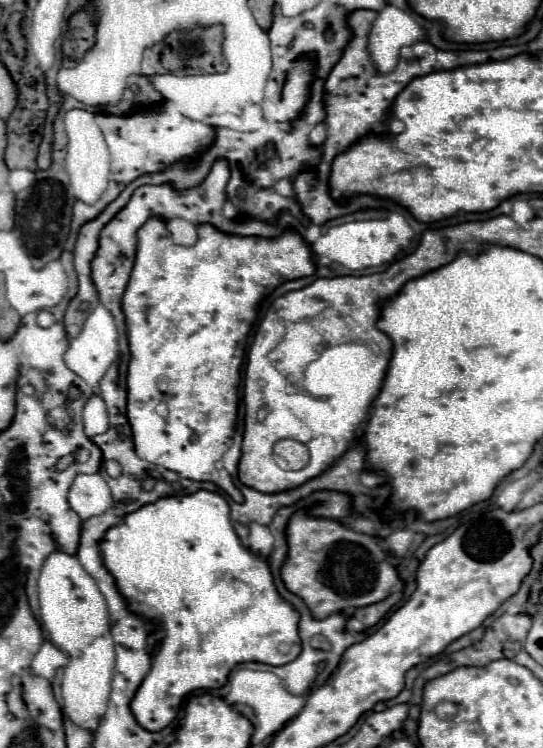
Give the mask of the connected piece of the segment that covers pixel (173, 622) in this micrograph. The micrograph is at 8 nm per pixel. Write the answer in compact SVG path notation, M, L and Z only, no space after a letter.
M201 489L201 491L191 493L191 495L161 497L155 503L143 505L141 509L125 515L125 519L119 525L107 529L107 533L103 535L103 541L99 541L99 549L101 549L103 563L105 563L107 571L113 575L115 585L117 585L119 593L123 595L125 603L129 605L129 609L135 615L139 615L141 619L145 619L147 623L155 623L159 629L165 631L165 637L159 641L159 651L153 655L151 671L147 673L147 677L143 679L143 685L137 689L137 693L131 701L131 711L133 711L135 721L139 725L143 725L147 731L165 729L175 719L175 713L169 713L169 711L177 711L179 705L181 705L181 699L187 693L197 691L197 689L219 689L227 681L227 675L235 665L245 663L245 661L259 661L259 663L267 663L267 665L285 665L301 653L301 641L299 641L299 635L297 635L297 621L299 621L297 611L287 601L283 601L279 597L279 593L273 585L273 577L271 577L267 561L259 559L259 555L251 553L247 547L241 545L241 541L239 541L239 537L237 537L237 533L231 525L231 519L229 519L229 503L219 493L211 493L211 491Z

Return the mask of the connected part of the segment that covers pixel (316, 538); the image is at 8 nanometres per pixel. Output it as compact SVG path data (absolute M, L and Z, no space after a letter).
M297 511L289 519L285 533L289 551L281 567L281 579L291 593L305 601L315 619L383 601L399 581L397 569L387 561L389 555L375 539L371 535L355 533L339 521L309 517L305 511Z

